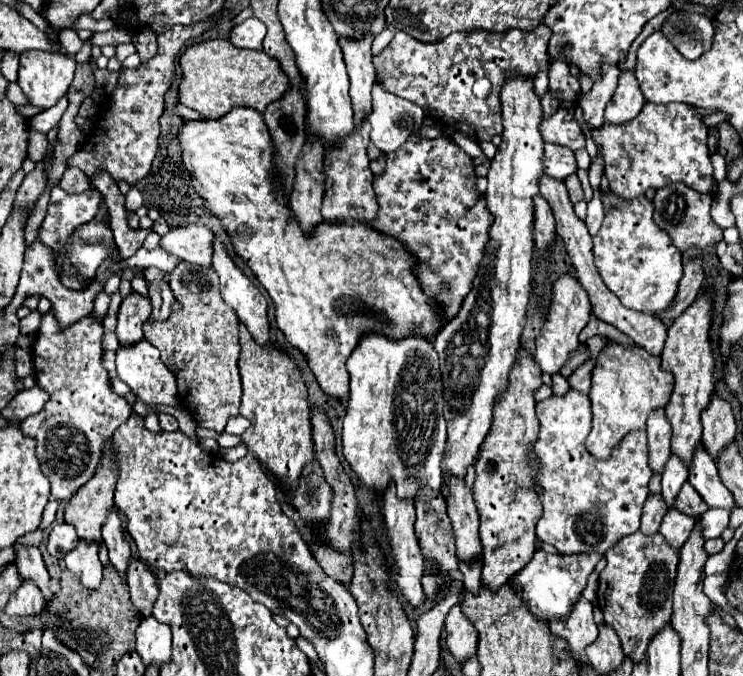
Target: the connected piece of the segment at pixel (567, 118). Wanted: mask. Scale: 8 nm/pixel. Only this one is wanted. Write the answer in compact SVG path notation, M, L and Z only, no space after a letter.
M575 106L571 108L557 108L555 114L547 116L539 124L539 132L545 142L561 144L571 150L585 148L585 138L581 138L581 128L575 122Z

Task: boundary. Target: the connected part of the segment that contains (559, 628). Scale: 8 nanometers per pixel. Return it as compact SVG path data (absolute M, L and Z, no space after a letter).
M583 596L575 602L575 606L571 608L571 614L565 620L553 620L553 622L549 622L549 626L551 626L553 634L563 636L567 640L575 658L579 658L579 652L583 652L585 646L597 638L593 606Z

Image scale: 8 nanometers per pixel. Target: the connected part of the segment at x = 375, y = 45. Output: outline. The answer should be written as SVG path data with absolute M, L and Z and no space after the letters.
M387 26L384 31L376 35L372 42L372 53L374 56L381 53L395 35L395 29Z

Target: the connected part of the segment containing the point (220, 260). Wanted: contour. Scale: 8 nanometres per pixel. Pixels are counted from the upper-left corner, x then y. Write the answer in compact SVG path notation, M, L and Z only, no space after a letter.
M215 236L213 238L213 256L211 256L211 262L213 262L213 268L215 272L219 274L219 280L221 280L221 296L223 300L235 308L239 320L247 326L247 330L253 334L253 338L259 342L259 344L269 344L271 338L269 338L269 320L267 320L267 300L265 296L259 292L259 288L255 288L249 278L241 272L241 268L231 260L225 244Z

